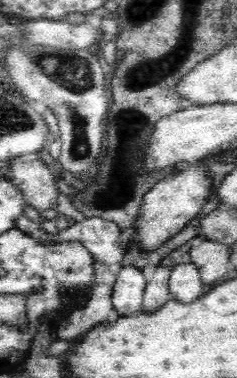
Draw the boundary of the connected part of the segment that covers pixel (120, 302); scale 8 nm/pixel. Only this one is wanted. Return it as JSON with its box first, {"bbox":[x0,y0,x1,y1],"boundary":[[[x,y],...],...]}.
{"bbox":[111,265,145,316],"boundary":[[[134,265],[122,266],[111,293],[113,306],[120,316],[133,316],[141,311],[145,287],[141,269]]]}

